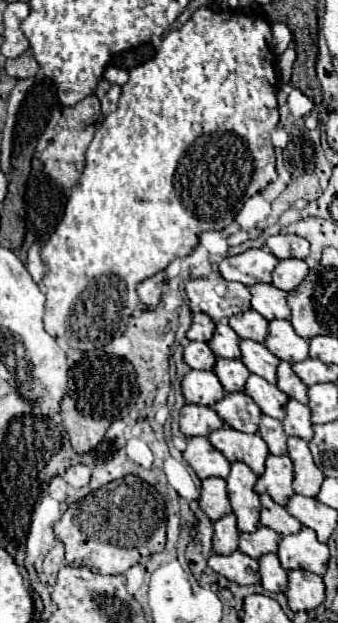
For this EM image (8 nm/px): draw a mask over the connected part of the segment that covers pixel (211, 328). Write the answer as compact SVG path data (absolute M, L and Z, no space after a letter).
M199 312L199 314L193 314L193 324L187 332L187 338L189 340L201 340L201 342L209 342L213 338L213 332L215 332L215 322L211 320L211 316Z

